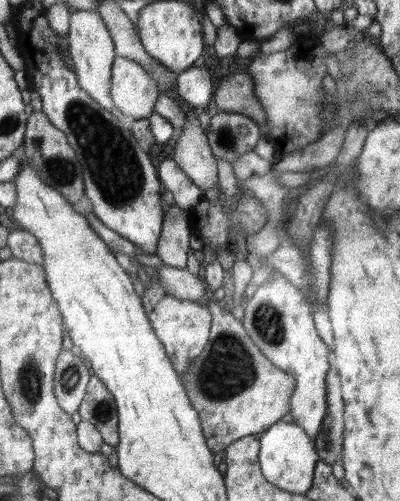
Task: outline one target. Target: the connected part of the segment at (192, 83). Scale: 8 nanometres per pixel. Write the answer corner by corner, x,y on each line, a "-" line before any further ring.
193,65
177,75
176,89
179,96
195,108
206,108
212,99
212,93
215,93
209,71

